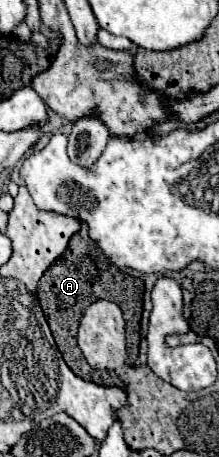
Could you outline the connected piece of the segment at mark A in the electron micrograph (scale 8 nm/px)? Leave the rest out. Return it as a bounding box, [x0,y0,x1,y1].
[37,223,143,387]

